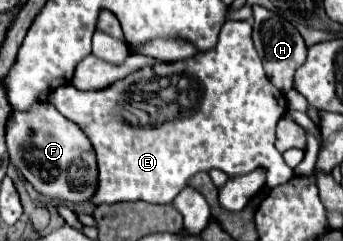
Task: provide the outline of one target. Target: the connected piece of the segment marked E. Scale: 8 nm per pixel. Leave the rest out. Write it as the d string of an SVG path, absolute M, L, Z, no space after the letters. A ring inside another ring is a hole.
M228 20L220 30L218 44L210 52L198 52L182 62L154 64L154 76L158 80L168 78L170 86L174 86L172 78L176 78L176 90L170 90L170 86L148 86L148 82L142 80L138 90L132 90L132 96L126 98L118 88L110 96L108 88L80 92L70 84L50 94L50 102L58 112L74 124L80 124L92 140L98 162L98 188L90 198L94 206L136 200L170 204L196 172L208 172L212 168L226 172L230 178L264 168L268 172L268 188L284 184L294 176L294 170L286 166L282 154L274 148L276 124L286 114L288 104L284 94L270 84L262 68L262 60L252 42L250 22ZM188 86L192 90L196 88L198 96L192 96L196 100L190 98L186 116L154 126L158 118L164 120L164 108L178 108L180 96L184 102L190 90ZM118 108L122 108L122 116L128 124L118 114Z

